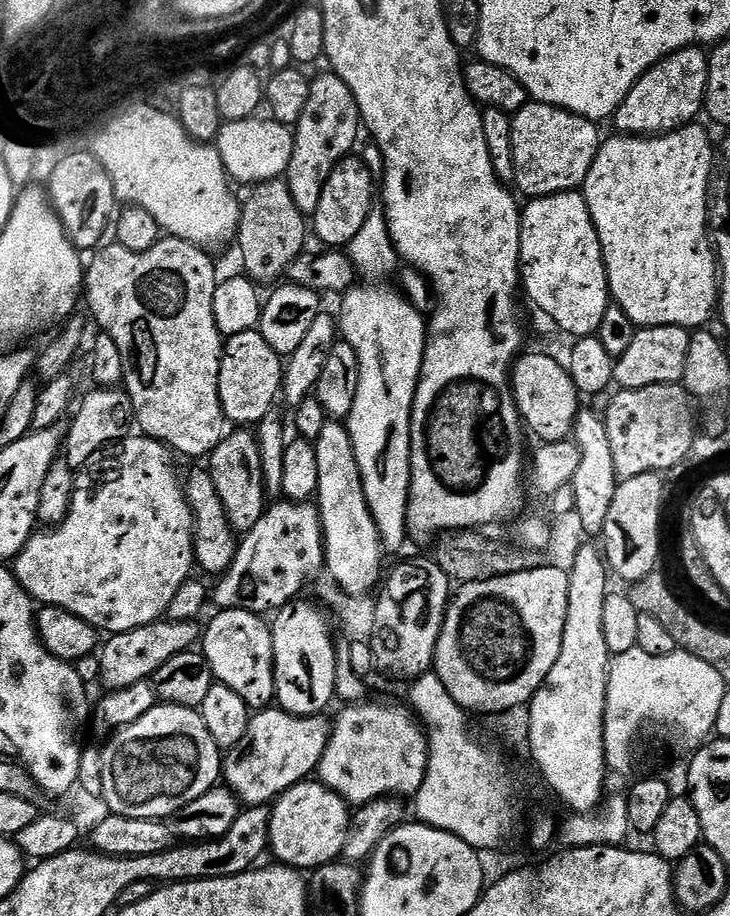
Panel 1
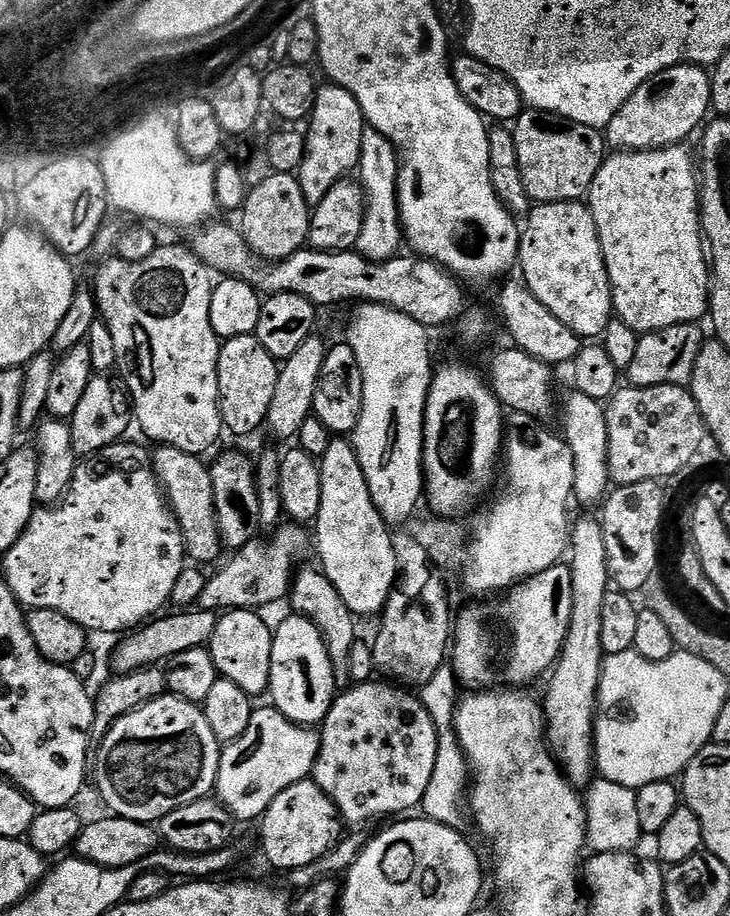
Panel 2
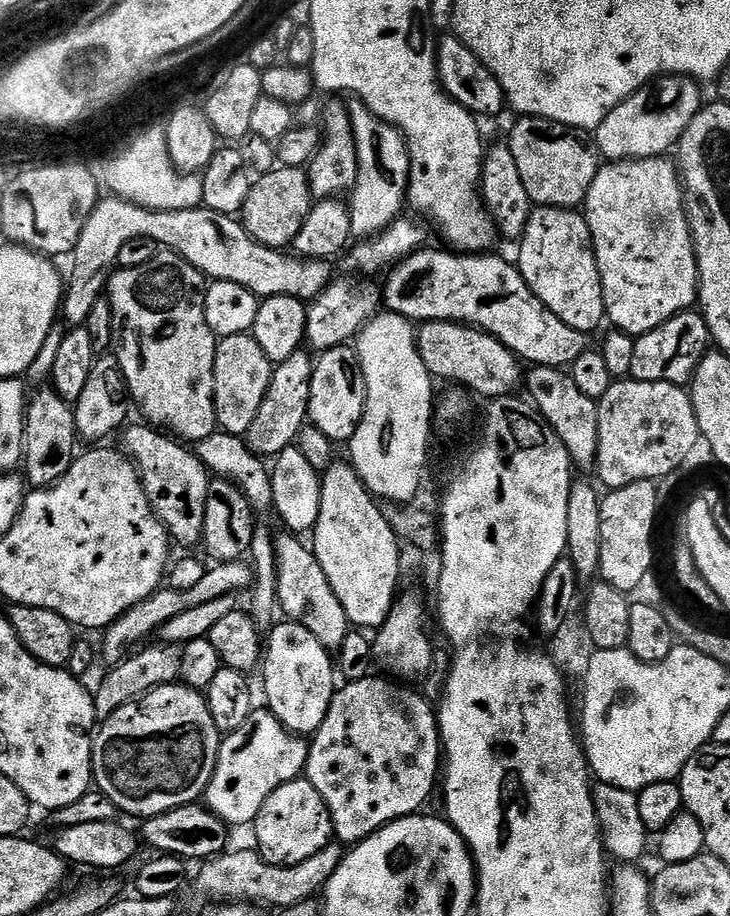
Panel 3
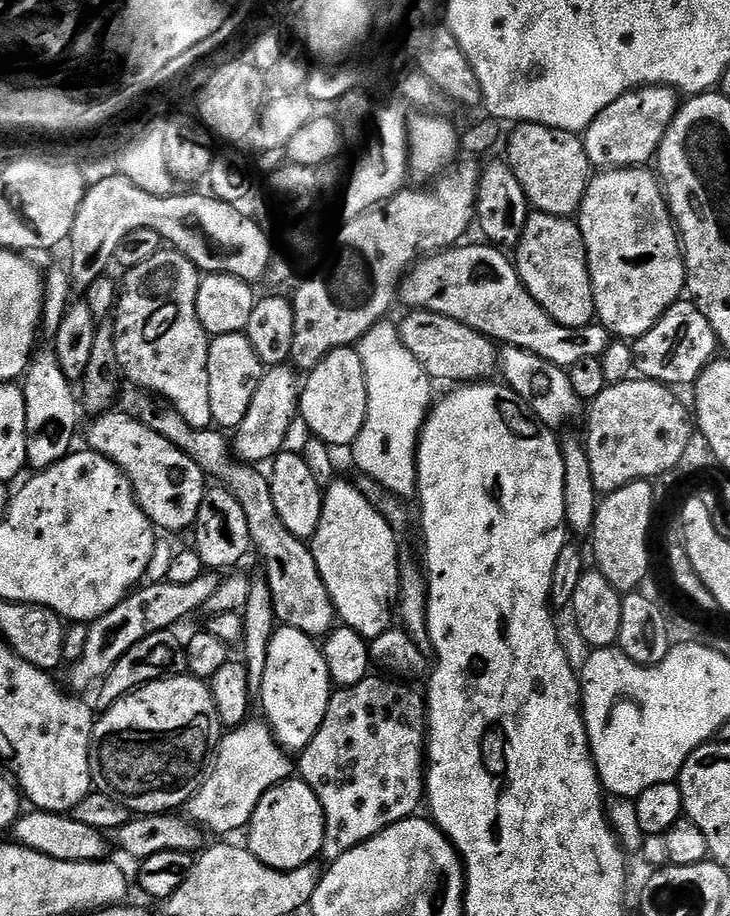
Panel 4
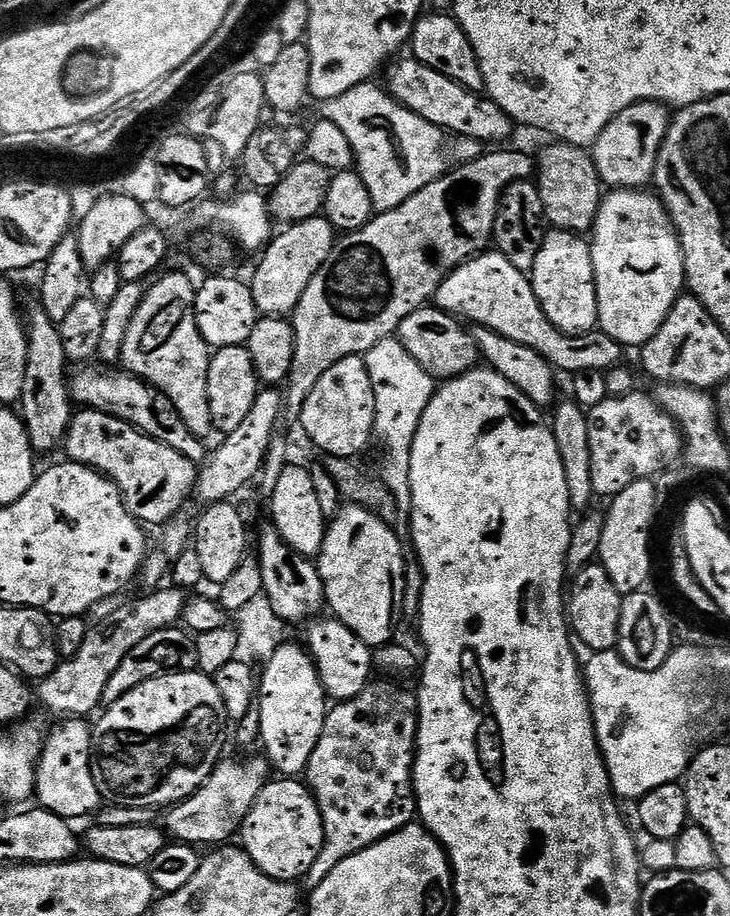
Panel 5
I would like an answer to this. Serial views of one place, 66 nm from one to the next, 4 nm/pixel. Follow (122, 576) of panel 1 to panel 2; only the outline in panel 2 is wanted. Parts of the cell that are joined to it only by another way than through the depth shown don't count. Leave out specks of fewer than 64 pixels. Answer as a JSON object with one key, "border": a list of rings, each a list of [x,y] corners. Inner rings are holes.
{"border":[[[128,443],[109,444],[98,453],[98,458],[77,463],[63,499],[53,507],[37,507],[18,542],[3,553],[2,578],[25,609],[49,608],[61,612],[92,634],[124,634],[159,613],[163,609],[160,607],[171,601],[174,582],[186,567],[184,540],[152,470],[149,449]]]}

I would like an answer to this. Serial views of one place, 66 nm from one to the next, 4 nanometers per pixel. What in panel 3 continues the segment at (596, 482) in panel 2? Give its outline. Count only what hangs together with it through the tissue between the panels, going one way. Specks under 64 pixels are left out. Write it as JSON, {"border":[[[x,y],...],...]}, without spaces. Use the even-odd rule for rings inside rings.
{"border":[[[539,366],[527,373],[526,388],[528,384],[527,399],[531,401],[537,412],[552,427],[554,434],[566,446],[573,465],[577,469],[591,469],[596,463],[598,450],[598,410],[597,401],[586,398],[578,386],[574,386],[574,378],[567,371],[559,368],[542,368]]]}

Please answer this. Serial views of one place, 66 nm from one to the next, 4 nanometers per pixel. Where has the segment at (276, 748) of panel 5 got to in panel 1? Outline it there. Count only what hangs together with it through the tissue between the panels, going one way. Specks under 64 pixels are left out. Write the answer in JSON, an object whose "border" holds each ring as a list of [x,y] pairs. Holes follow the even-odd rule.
{"border":[[[293,602],[275,613],[271,621],[274,646],[275,703],[291,716],[318,716],[335,697],[337,649],[328,637],[328,624],[312,604]]]}

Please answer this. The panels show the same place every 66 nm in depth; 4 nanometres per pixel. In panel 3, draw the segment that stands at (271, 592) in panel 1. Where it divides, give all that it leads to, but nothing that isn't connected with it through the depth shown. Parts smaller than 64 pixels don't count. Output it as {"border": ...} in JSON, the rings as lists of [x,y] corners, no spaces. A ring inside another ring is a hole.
{"border":[[[238,560],[220,562],[212,567],[205,571],[204,577],[196,585],[189,588],[165,587],[163,590],[157,590],[150,598],[138,602],[138,606],[126,610],[126,614],[115,620],[109,628],[103,629],[105,665],[115,666],[119,664],[133,649],[143,645],[149,639],[147,636],[152,631],[153,635],[157,630],[163,628],[166,622],[170,622],[172,618],[178,618],[178,614],[182,614],[182,610],[190,610],[194,606],[214,602],[214,598],[240,594],[240,591],[244,592],[253,580],[253,569],[247,563]]]}

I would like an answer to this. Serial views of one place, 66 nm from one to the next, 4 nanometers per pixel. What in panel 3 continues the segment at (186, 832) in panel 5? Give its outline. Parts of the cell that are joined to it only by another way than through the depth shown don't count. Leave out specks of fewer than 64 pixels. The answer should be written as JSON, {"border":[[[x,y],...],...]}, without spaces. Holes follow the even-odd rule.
{"border":[[[253,710],[250,718],[221,739],[216,769],[202,797],[203,803],[223,824],[251,825],[262,810],[266,798],[278,786],[297,779],[308,767],[307,739],[290,732],[267,710]]]}

